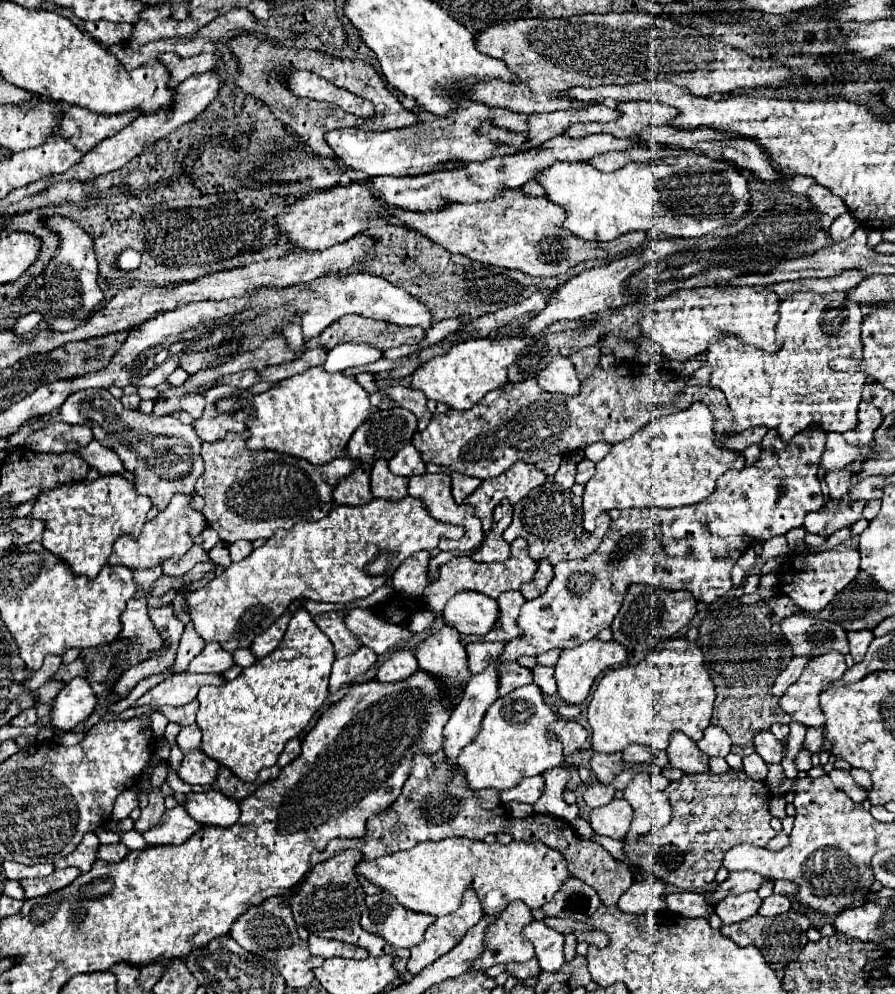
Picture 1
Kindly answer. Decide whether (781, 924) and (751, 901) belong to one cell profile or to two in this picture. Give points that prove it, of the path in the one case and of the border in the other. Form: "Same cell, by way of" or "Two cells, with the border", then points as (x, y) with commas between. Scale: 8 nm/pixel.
Two cells, with the border (724, 924), (737, 924), (741, 921), (746, 921), (747, 919), (750, 919), (753, 915), (758, 914)

